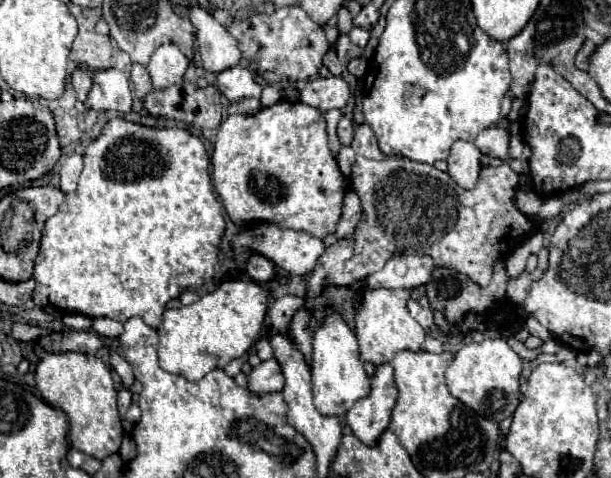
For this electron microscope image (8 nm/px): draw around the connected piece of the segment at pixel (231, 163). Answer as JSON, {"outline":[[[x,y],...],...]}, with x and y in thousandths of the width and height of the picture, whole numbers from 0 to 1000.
{"outline":[[[453,213],[411,243],[372,243],[349,301],[345,343],[352,397],[388,473],[414,460],[450,464],[522,502],[552,481],[565,368],[535,305],[532,247],[522,230],[493,213]]]}

